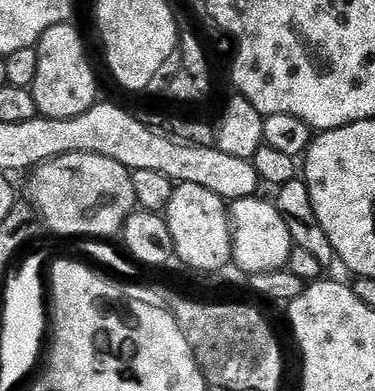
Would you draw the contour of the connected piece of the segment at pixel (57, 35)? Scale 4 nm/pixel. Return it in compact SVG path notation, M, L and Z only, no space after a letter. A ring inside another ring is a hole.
M68 21L61 25L53 25L53 29L39 37L37 73L33 77L30 90L33 93L33 101L37 101L39 115L44 119L81 117L81 113L95 106L100 98L95 71L87 60L87 47L73 24L74 22Z

